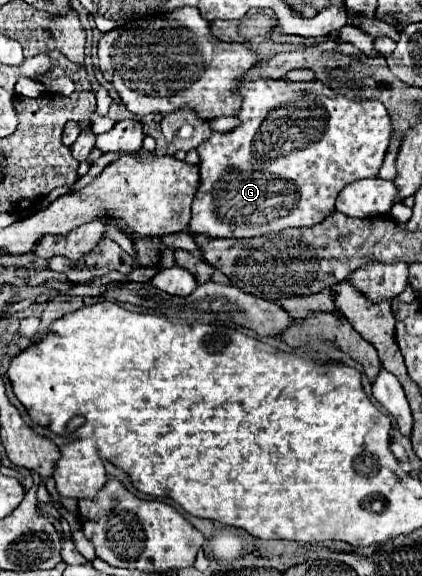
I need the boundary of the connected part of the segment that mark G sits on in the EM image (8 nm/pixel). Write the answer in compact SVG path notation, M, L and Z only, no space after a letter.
M287 78L279 80L247 80L237 88L237 94L241 96L241 110L237 118L241 120L237 128L231 132L211 132L211 136L197 146L199 154L199 170L201 170L201 184L199 190L193 198L193 216L187 226L189 232L193 234L205 234L209 238L255 238L255 236L267 236L285 228L293 226L313 226L319 224L325 216L329 216L335 210L335 200L339 192L361 178L375 178L379 174L379 168L383 164L387 146L389 146L389 136L391 136L391 116L383 102L379 100L357 100L357 98L347 98L329 86L325 86L319 80L313 82L291 82Z

